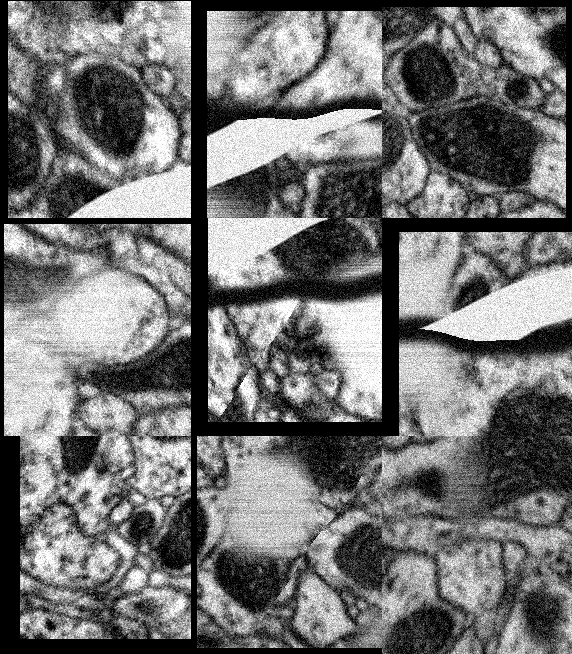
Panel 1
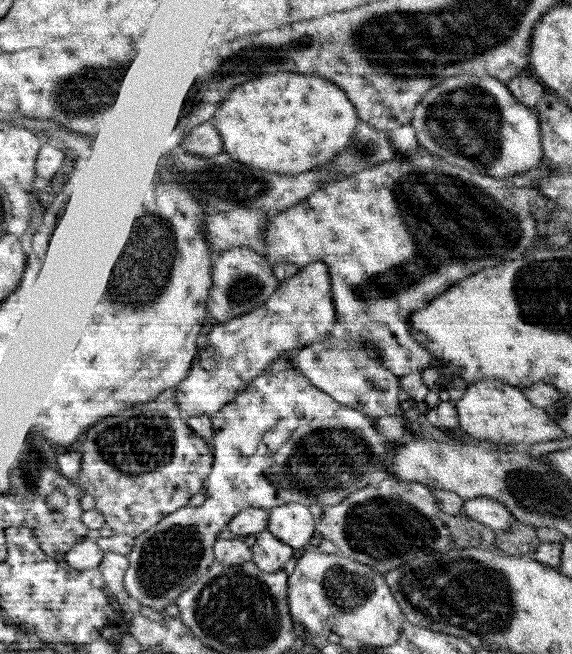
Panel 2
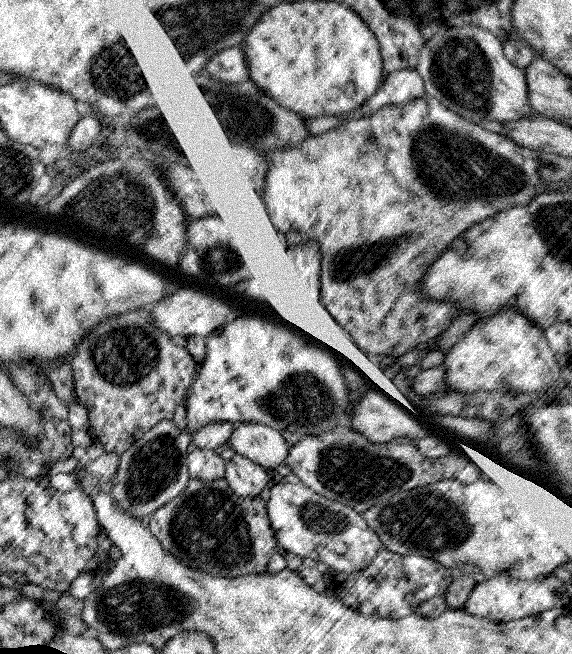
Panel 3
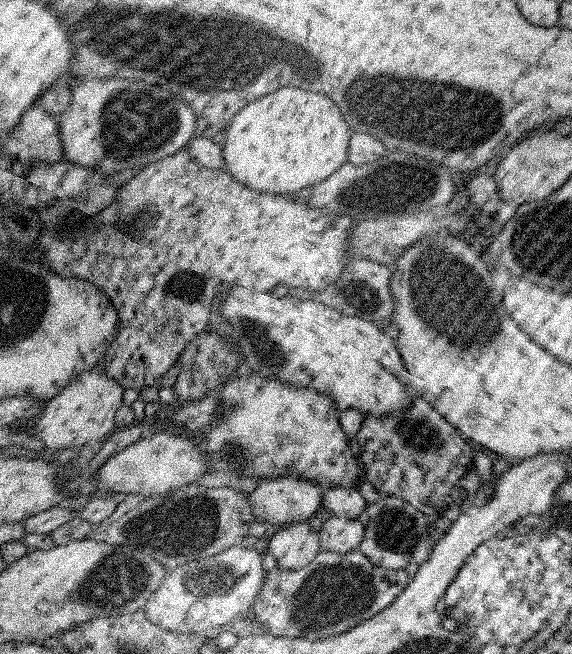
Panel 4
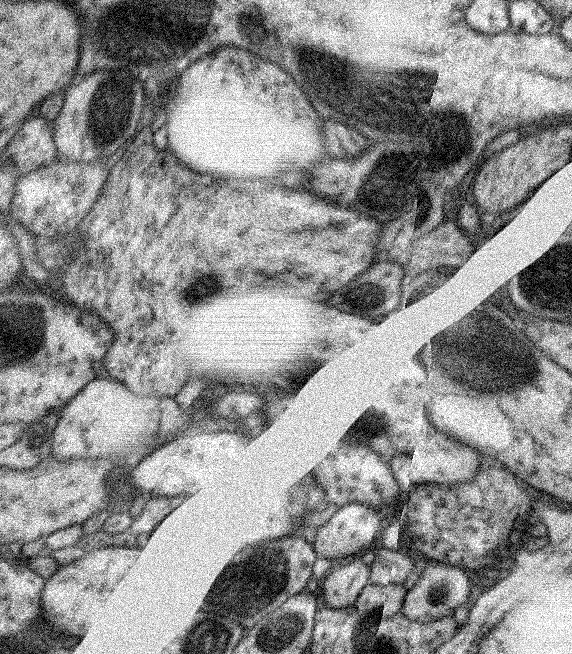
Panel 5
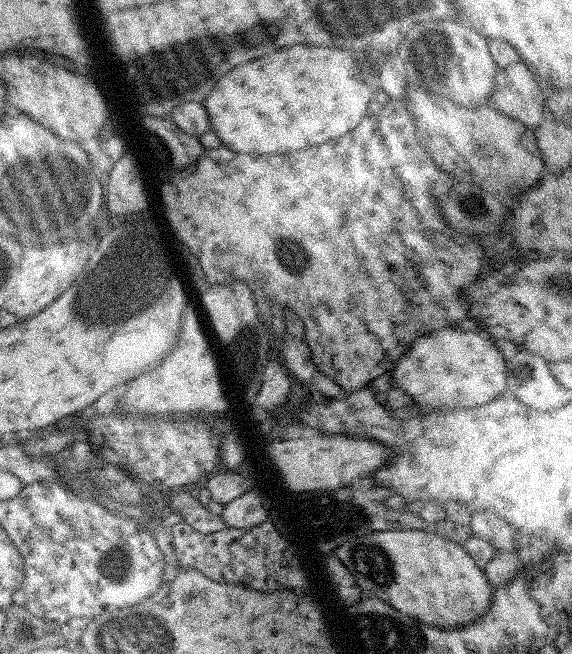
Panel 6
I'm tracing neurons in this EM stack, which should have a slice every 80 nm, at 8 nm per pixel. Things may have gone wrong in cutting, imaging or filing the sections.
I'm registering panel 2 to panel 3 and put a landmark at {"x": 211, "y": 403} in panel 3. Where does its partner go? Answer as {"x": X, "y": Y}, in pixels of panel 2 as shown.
{"x": 231, "y": 493}

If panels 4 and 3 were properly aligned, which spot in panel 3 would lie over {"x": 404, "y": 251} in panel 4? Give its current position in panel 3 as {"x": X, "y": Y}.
{"x": 157, "y": 197}

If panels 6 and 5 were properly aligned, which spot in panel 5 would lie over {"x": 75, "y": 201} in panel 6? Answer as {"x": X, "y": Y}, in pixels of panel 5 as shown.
{"x": 547, "y": 289}

